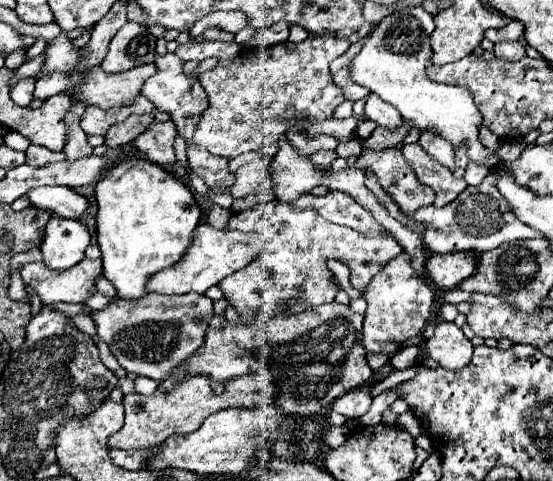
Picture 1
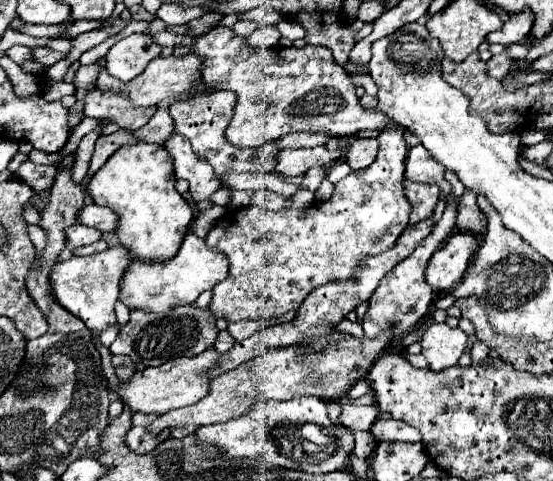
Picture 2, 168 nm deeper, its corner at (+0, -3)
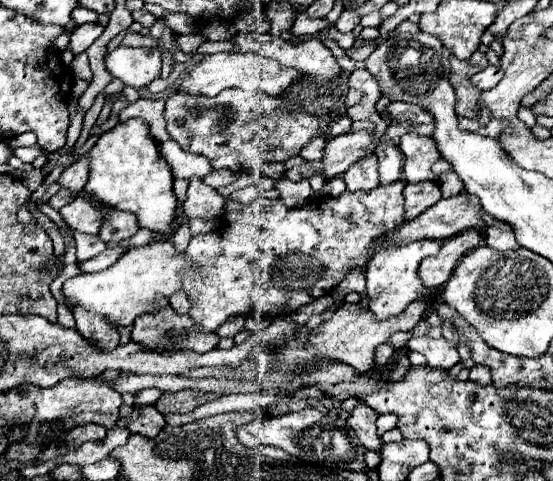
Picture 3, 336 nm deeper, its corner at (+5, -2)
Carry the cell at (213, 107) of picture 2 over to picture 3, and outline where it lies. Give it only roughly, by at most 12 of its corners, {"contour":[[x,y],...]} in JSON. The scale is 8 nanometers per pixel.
{"contour":[[282,98],[166,100],[166,130],[214,170],[256,172],[318,134]]}

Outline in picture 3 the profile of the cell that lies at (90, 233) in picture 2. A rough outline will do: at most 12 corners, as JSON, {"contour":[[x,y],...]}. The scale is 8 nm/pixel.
{"contour":[[84,196],[60,208],[70,228],[94,236],[102,210]]}

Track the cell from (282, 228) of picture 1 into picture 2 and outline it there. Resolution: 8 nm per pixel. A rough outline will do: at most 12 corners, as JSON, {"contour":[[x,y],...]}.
{"contour":[[407,143],[307,209],[227,213],[205,237],[229,259],[209,309],[297,311],[391,249],[409,225]]}

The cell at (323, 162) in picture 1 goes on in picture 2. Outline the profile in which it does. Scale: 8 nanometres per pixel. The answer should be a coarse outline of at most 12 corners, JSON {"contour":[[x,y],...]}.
{"contour":[[313,167],[303,175],[303,189],[317,191],[327,167]]}

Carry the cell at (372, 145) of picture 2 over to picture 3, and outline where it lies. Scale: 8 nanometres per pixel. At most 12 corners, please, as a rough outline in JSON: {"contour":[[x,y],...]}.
{"contour":[[374,154],[342,174],[348,192],[370,192],[378,186]]}

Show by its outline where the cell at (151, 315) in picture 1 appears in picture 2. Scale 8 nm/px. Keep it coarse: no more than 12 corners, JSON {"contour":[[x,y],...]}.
{"contour":[[131,309],[109,347],[141,367],[195,357],[217,337],[211,309]]}

